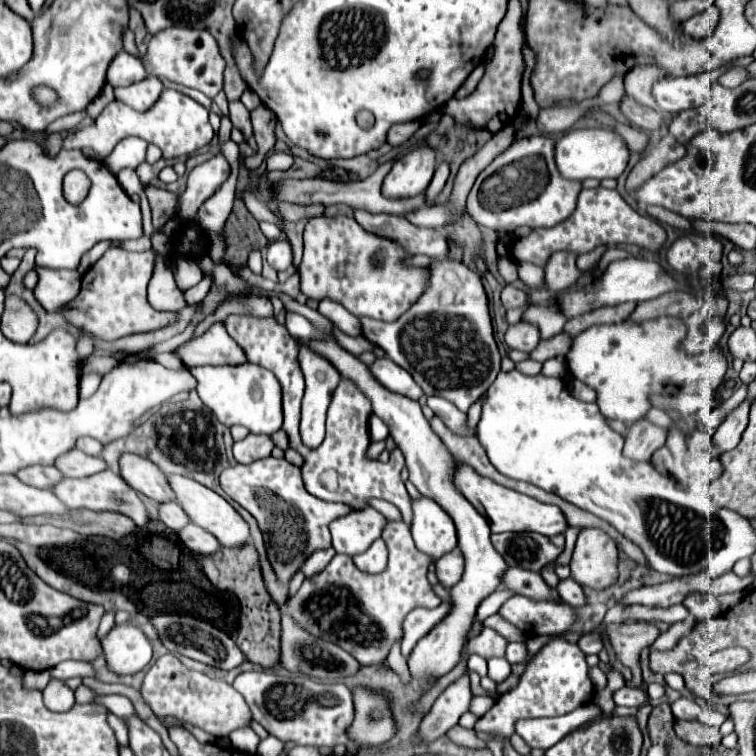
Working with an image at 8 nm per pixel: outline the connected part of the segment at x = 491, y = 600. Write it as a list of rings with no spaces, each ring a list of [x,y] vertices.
[[[495,590],[491,596],[487,596],[487,598],[481,602],[475,620],[481,620],[481,622],[483,622],[487,616],[495,614],[495,612],[501,608],[501,604],[503,604],[509,596],[513,596],[513,592],[507,592],[507,590]]]

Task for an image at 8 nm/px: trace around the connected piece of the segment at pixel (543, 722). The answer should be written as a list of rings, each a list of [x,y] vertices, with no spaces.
[[[585,704],[579,706],[575,712],[569,712],[567,716],[561,718],[531,718],[531,720],[521,720],[515,726],[515,732],[531,746],[531,748],[551,748],[557,744],[561,738],[565,738],[569,732],[579,728],[581,724],[593,720],[599,716],[601,710],[597,704]]]

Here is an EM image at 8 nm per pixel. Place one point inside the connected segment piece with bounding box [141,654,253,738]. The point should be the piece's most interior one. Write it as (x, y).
(170, 689)

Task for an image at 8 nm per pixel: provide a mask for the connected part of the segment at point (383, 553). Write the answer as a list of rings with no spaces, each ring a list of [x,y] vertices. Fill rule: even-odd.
[[[379,538],[369,546],[367,552],[363,552],[361,556],[355,556],[353,560],[355,560],[357,568],[361,568],[365,572],[383,572],[387,566],[387,546]]]

